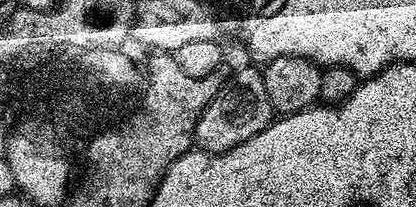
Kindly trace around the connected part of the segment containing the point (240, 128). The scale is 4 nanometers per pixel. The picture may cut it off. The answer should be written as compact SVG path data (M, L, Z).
M260 68L241 69L232 74L231 80L221 88L219 95L203 111L195 127L192 140L202 153L226 153L239 143L247 143L259 131L263 131L275 120L275 110L271 99L267 99L265 74Z

